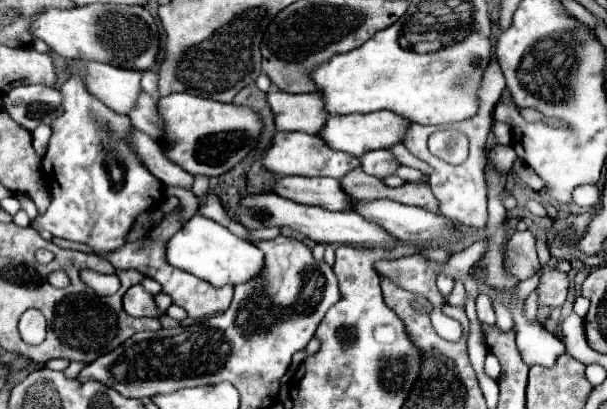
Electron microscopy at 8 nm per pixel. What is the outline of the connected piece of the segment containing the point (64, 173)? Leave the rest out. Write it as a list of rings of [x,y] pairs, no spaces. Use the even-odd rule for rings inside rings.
[[[69,79],[61,85],[61,107],[63,113],[51,123],[51,137],[47,145],[47,153],[43,157],[43,179],[51,189],[51,205],[43,215],[37,215],[33,227],[37,231],[49,231],[53,237],[79,241],[95,247],[95,251],[113,251],[125,243],[125,235],[129,233],[137,213],[155,207],[163,199],[163,185],[159,179],[151,177],[149,171],[137,161],[133,151],[129,149],[125,137],[131,129],[127,115],[111,113],[103,103],[91,99],[81,79]],[[109,159],[113,159],[123,169],[123,185],[117,185],[109,175]]]

